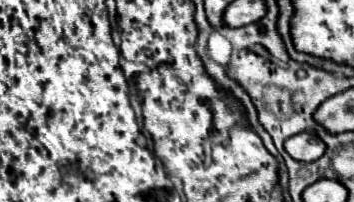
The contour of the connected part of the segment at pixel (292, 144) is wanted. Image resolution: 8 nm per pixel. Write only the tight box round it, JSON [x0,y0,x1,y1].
[285,132,327,162]

